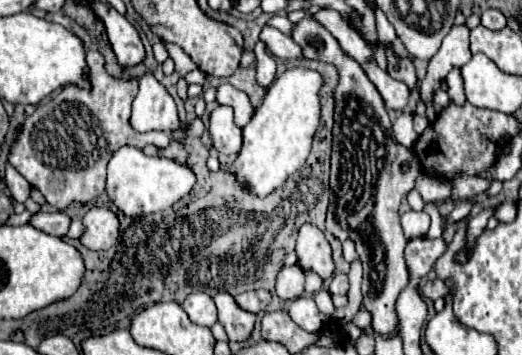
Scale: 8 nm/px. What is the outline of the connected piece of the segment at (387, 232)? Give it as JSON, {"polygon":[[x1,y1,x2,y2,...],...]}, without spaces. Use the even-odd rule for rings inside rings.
{"polygon":[[306,16,300,22,296,22,292,26,290,38,302,48,302,54,306,60,332,62,340,70,340,84,334,90,336,108,334,108,334,142,332,142,332,174,330,174,330,190,334,194,328,208,328,216,326,216,326,230,342,242,352,240,356,244,356,252,364,266,364,280,362,280,364,308,372,314,372,328,378,334,398,336,396,298,408,286,408,280,410,280,410,274,404,262,404,248,408,240,404,238,402,228,400,228,398,206,400,206,400,200,414,188,414,182,420,176,420,168,412,160,410,150,392,138,392,122,386,114,382,96,378,94,376,86,368,80,360,64,342,52,336,38,314,16],[406,160,412,160,412,168,406,174,402,174,400,166]]}

